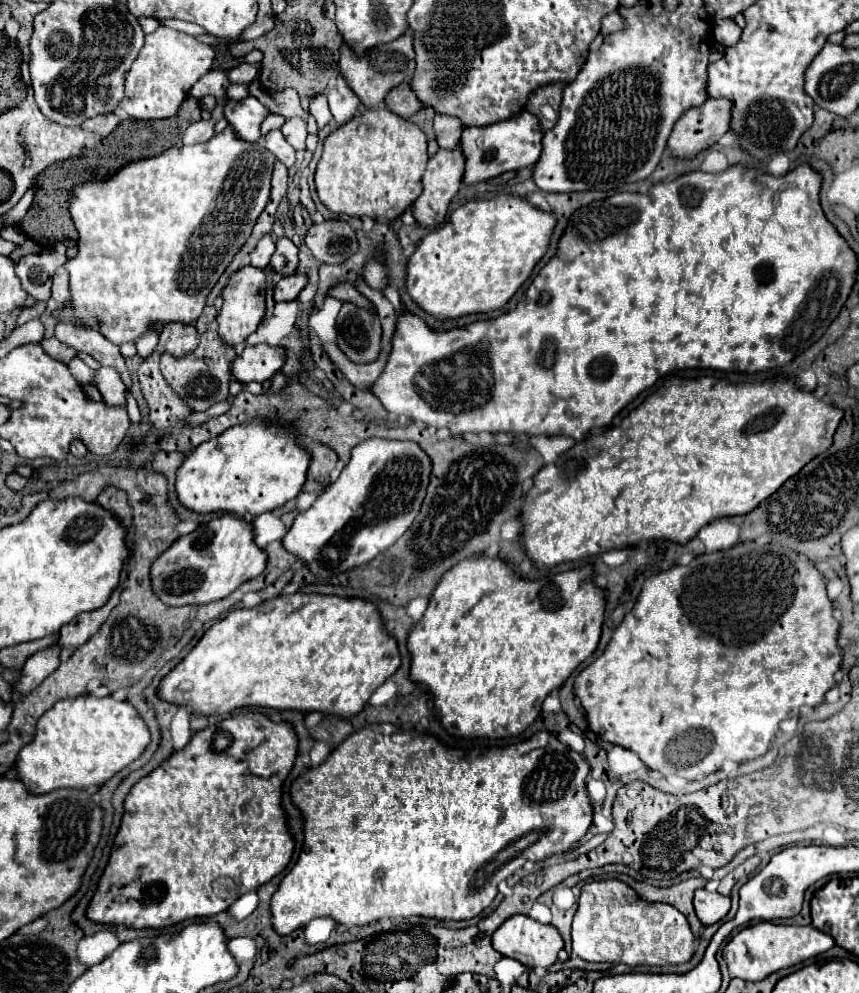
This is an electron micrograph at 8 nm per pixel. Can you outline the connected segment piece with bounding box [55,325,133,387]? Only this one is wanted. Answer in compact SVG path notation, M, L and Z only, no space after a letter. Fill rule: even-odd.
M61 325L61 327L55 327L55 337L61 343L65 343L77 351L89 353L103 367L117 369L123 383L127 387L133 385L133 379L127 371L127 365L125 365L125 359L123 359L119 347L113 345L111 341L107 341L105 337L101 337L101 333L95 333L91 329L75 329L75 325Z

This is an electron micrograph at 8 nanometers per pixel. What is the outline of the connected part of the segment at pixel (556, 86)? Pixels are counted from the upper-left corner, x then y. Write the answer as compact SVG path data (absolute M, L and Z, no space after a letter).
M549 83L549 85L537 89L537 91L529 97L529 101L527 101L527 111L533 113L535 117L541 117L541 107L547 105L547 103L549 103L553 109L559 109L563 87L565 87L563 83Z

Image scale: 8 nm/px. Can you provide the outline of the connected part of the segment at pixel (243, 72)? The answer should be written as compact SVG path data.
M242 62L239 67L235 67L235 69L231 69L231 71L229 71L229 79L231 79L231 83L250 83L260 74L260 63L251 65L251 63Z

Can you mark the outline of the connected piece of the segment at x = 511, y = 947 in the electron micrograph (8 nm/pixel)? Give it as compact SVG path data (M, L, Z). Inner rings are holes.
M513 915L493 933L493 947L501 955L517 959L529 969L535 969L535 967L547 969L557 961L557 953L563 949L563 939L553 925L543 925L527 915Z

